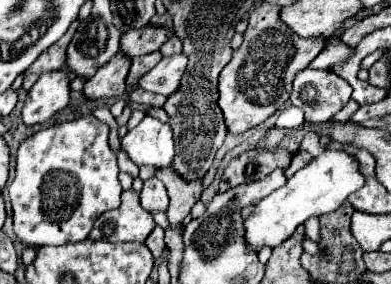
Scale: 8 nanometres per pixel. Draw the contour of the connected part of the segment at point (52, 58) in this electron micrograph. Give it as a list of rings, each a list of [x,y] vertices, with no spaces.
[[[75,20],[71,24],[71,28],[63,34],[63,38],[55,44],[51,44],[27,70],[25,70],[25,80],[23,80],[23,88],[25,90],[31,90],[31,86],[39,80],[41,74],[49,72],[49,70],[59,70],[65,66],[65,60],[67,60],[67,42],[71,42],[77,26],[79,26],[81,20]]]

